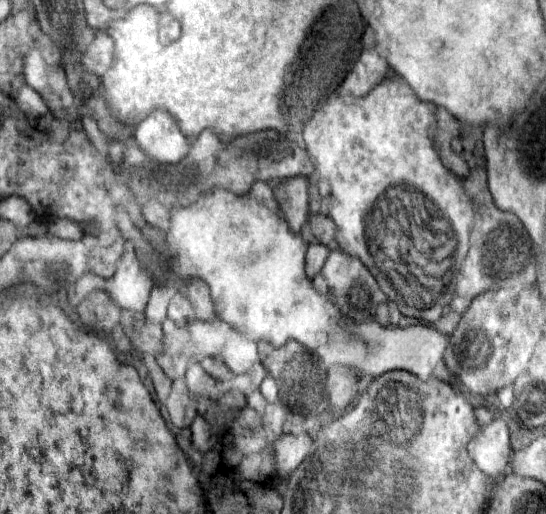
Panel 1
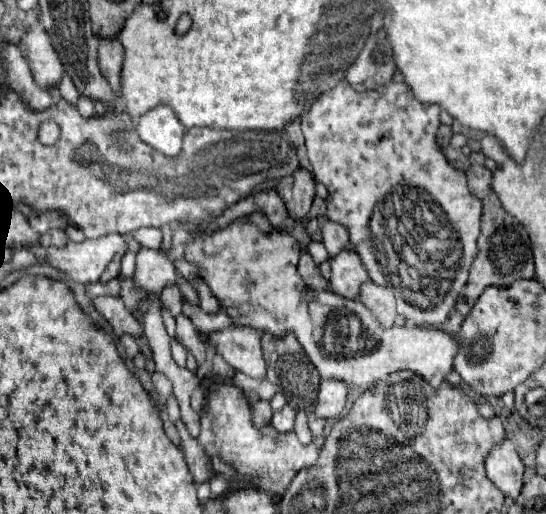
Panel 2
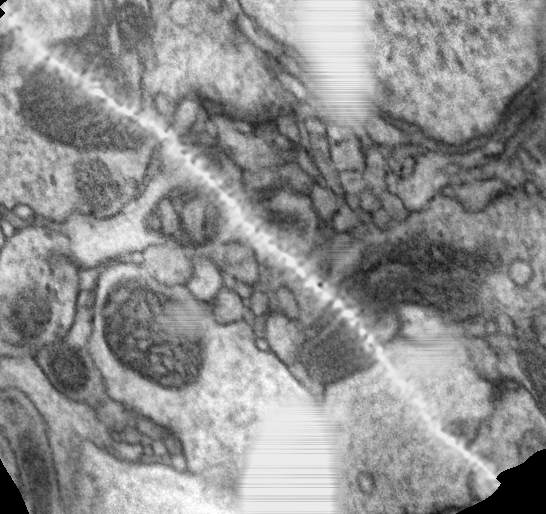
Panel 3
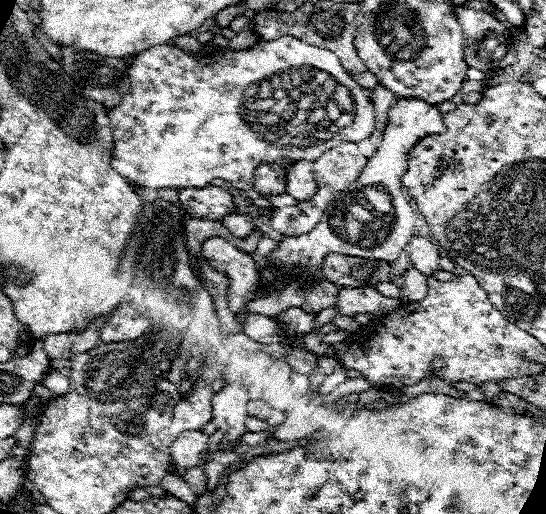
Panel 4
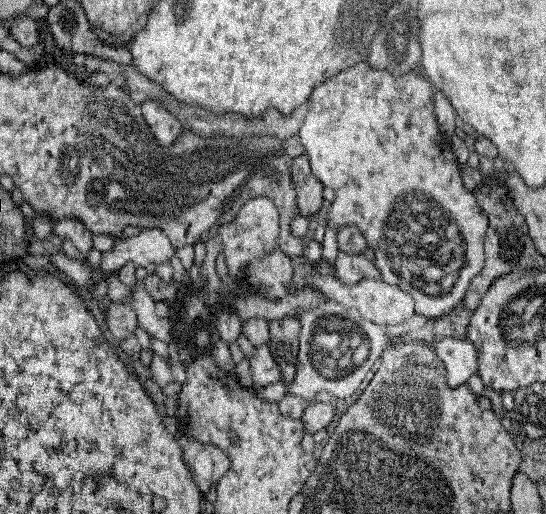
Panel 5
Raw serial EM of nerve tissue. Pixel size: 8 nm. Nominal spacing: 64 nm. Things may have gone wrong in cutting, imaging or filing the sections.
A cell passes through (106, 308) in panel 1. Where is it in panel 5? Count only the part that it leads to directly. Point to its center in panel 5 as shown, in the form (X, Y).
(123, 322)

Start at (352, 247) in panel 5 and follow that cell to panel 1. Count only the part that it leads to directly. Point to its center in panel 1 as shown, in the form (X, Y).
(324, 229)

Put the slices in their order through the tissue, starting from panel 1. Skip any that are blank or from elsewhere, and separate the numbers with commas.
1, 2, 3, 4, 5

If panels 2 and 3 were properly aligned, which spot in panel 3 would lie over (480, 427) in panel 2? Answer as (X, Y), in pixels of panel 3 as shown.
(22, 193)

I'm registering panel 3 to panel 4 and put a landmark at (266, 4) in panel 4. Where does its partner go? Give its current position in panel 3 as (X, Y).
(96, 429)

